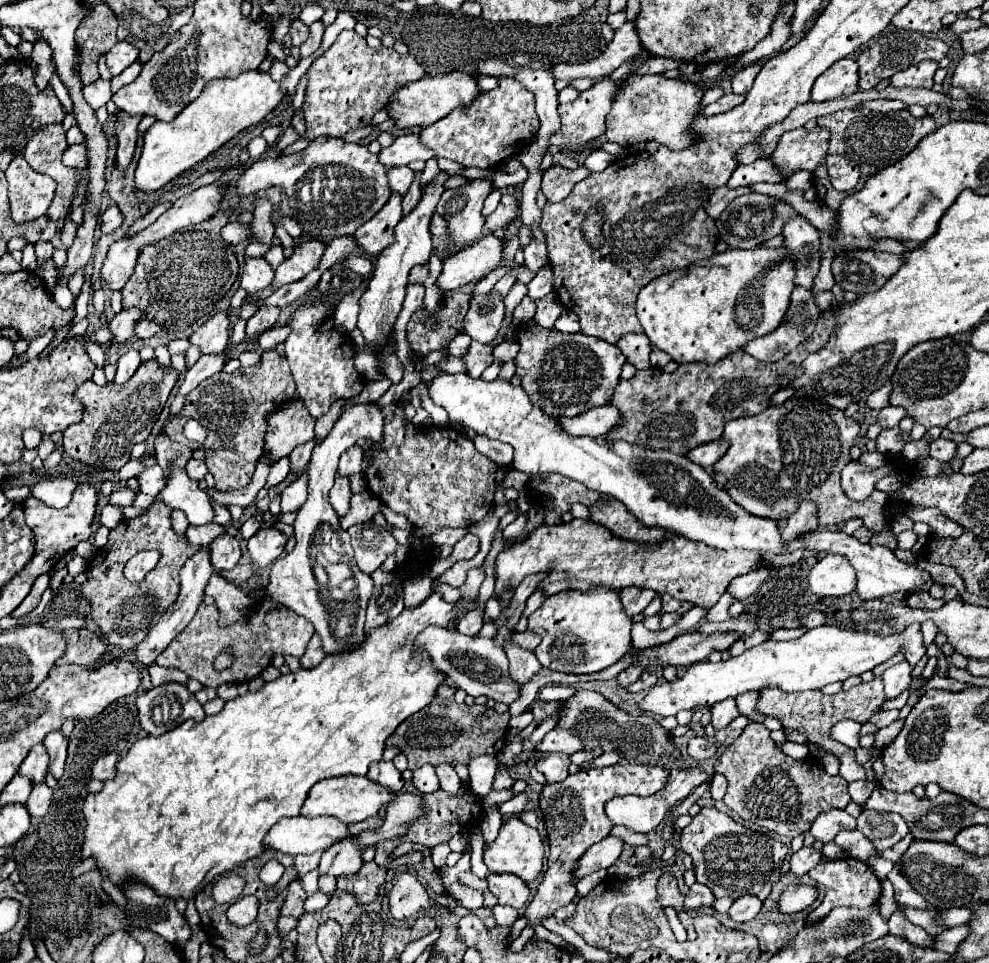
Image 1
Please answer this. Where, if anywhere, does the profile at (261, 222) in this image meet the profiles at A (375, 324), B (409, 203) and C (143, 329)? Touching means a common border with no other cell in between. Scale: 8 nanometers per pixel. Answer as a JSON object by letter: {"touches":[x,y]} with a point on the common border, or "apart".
{"A":"apart","B":"apart","C":"apart"}

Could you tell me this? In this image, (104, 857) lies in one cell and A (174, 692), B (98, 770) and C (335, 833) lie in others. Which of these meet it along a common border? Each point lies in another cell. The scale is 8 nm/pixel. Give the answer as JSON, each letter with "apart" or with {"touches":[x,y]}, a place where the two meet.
{"A":{"touches":[178,725]},"B":{"touches":[114,772]},"C":{"touches":[274,826]}}

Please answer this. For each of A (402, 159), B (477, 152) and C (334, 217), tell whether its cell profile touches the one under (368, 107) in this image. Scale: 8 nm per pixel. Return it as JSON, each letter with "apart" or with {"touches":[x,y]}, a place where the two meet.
{"A":"apart","B":"apart","C":{"touches":[326,136]}}

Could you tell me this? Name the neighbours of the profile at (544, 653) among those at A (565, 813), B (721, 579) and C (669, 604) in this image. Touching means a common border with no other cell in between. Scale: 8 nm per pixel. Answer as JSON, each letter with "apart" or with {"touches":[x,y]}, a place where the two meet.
{"A":"apart","B":{"touches":[584,591]},"C":"apart"}

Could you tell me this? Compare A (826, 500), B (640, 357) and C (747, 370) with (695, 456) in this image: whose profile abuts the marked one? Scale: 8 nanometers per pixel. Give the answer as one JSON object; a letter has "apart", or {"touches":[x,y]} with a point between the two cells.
{"A":{"touches":[723,455]},"B":"apart","C":{"touches":[702,444]}}

